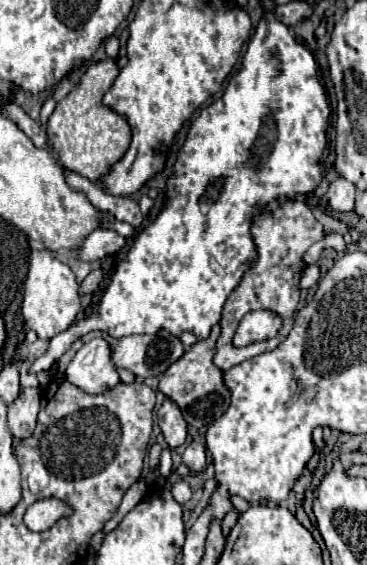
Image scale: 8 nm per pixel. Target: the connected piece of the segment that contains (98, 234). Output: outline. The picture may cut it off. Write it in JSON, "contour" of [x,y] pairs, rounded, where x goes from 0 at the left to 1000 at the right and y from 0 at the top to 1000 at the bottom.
{"contour":[[[256,407],[229,425],[229,435],[213,442],[213,457],[223,457],[223,460],[278,460],[289,453],[316,450],[338,432],[343,432],[343,421],[332,421],[311,407]]]}

